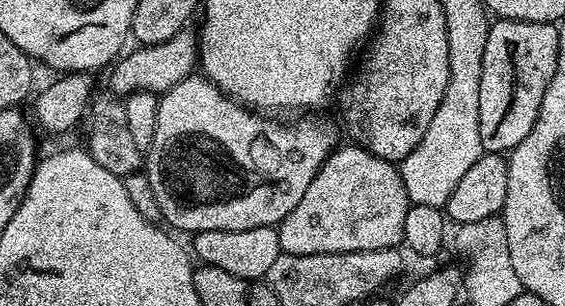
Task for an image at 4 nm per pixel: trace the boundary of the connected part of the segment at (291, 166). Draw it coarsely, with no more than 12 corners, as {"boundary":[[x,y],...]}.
{"boundary":[[194,73],[143,172],[170,228],[277,227],[338,146]]}

